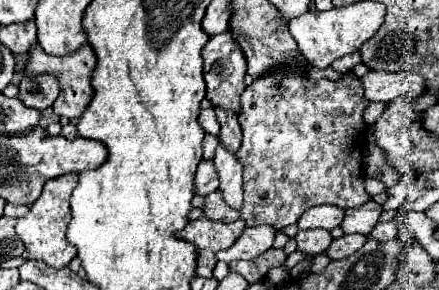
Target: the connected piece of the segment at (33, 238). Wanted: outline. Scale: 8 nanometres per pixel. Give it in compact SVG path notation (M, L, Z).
M64 174L64 176L58 176L50 182L46 182L40 198L34 202L30 212L16 222L16 234L24 242L28 258L40 258L42 262L46 262L48 266L52 266L56 270L66 268L76 258L74 246L68 244L68 240L66 240L66 228L72 218L68 198L70 198L72 190L76 188L76 184L78 184L78 174Z

